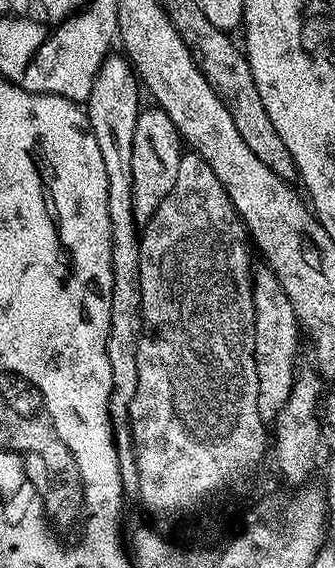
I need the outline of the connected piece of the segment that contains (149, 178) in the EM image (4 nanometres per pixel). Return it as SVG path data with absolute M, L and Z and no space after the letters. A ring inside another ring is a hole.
M144 106L137 117L137 129L133 129L133 213L135 214L135 222L139 225L146 225L153 217L153 213L165 201L165 197L169 197L169 193L173 189L173 181L177 181L177 169L181 165L185 154L185 144L179 137L179 130L173 125L173 121L169 121L169 113L165 113L159 106Z

